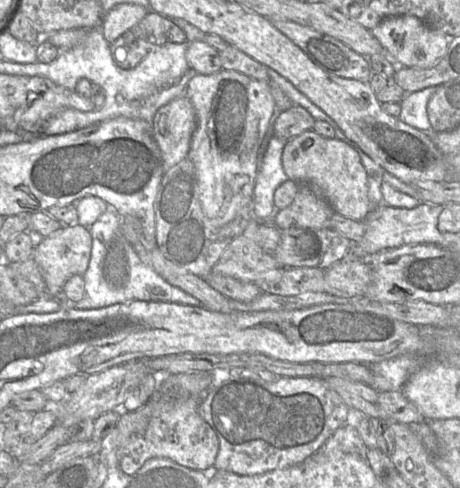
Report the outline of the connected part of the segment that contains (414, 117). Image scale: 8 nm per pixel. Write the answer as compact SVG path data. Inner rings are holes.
M428 87L416 92L406 93L401 101L399 119L418 130L429 132L432 127L427 114L427 104L437 87Z

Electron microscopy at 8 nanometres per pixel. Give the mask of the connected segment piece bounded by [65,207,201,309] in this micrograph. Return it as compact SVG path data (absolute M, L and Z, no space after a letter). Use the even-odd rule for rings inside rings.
M113 207L100 215L90 226L92 251L89 264L84 273L85 293L80 301L65 301L69 308L98 309L113 304L133 300L164 301L184 305L200 306L200 301L180 288L169 284L148 264L142 261L131 243L120 230L122 217Z

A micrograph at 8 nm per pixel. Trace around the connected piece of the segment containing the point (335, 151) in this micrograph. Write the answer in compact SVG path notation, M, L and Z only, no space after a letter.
M307 130L285 142L282 165L288 179L316 188L337 214L347 219L364 220L374 206L368 197L367 174L360 161L360 150L353 144Z

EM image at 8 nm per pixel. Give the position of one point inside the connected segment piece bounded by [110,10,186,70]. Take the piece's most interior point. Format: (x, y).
(128, 50)

